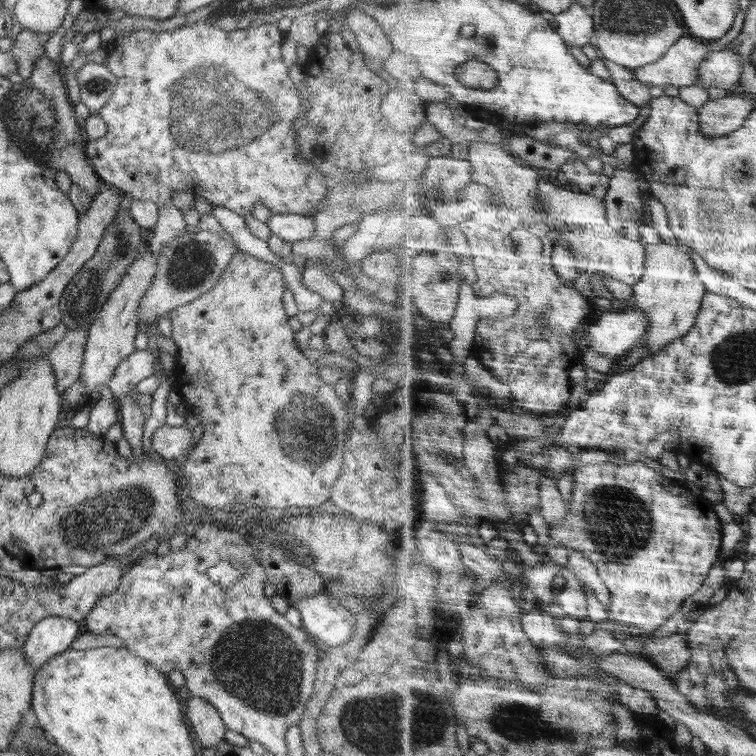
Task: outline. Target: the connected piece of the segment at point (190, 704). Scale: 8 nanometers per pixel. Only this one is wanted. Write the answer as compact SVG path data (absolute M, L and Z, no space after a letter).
M198 696L190 697L184 704L185 719L200 741L203 749L208 749L225 741L227 726L216 708Z

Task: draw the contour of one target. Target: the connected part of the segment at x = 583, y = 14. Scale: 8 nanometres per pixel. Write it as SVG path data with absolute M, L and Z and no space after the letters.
M576 3L567 12L556 16L559 32L564 40L576 47L586 46L596 38L595 18L586 12L586 8Z

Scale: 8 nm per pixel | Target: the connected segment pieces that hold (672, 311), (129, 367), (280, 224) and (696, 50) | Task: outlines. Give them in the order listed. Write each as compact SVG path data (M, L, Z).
M651 244L647 245L647 250L647 276L634 290L636 307L650 318L647 341L641 347L650 350L652 356L660 354L677 339L684 339L695 328L708 287L700 277L695 258L684 252L680 244Z
M136 349L118 364L114 378L106 384L112 391L113 400L121 401L144 378L154 375L154 366L160 362L160 349L152 351Z
M294 213L272 214L267 224L272 234L290 243L312 239L315 230L310 217Z
M740 12L738 18L736 18L736 24L732 26L732 30L730 30L724 38L710 42L710 44L706 44L706 42L702 41L702 38L701 40L698 40L698 37L692 35L690 37L682 37L678 42L676 42L676 44L674 44L671 50L667 52L667 55L664 56L662 60L648 65L647 67L636 69L636 77L644 83L660 85L663 87L668 84L672 84L679 88L698 86L698 84L700 84L700 70L702 70L702 64L710 58L710 54L726 50L728 44L731 44L736 40L736 38L738 38L739 34L743 30L745 22L746 15L743 12Z

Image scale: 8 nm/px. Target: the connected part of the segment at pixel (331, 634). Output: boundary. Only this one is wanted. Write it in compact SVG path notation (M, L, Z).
M321 591L314 596L304 596L304 598L294 601L294 607L300 611L302 628L322 647L342 646L352 637L356 617L332 595Z

